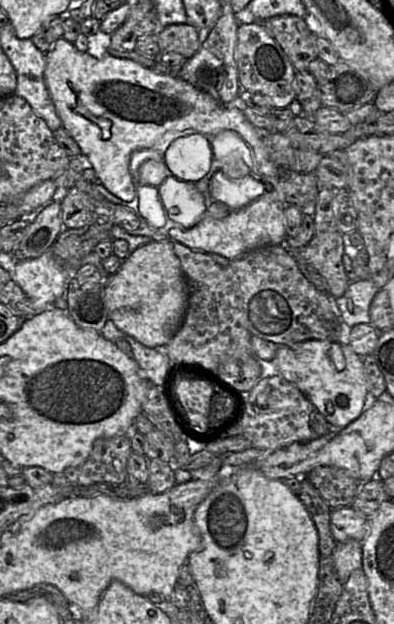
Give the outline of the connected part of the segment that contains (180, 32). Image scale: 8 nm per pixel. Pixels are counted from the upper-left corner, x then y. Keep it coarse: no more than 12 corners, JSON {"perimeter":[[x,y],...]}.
{"perimeter":[[191,23],[160,27],[161,51],[192,58],[200,48]]}

